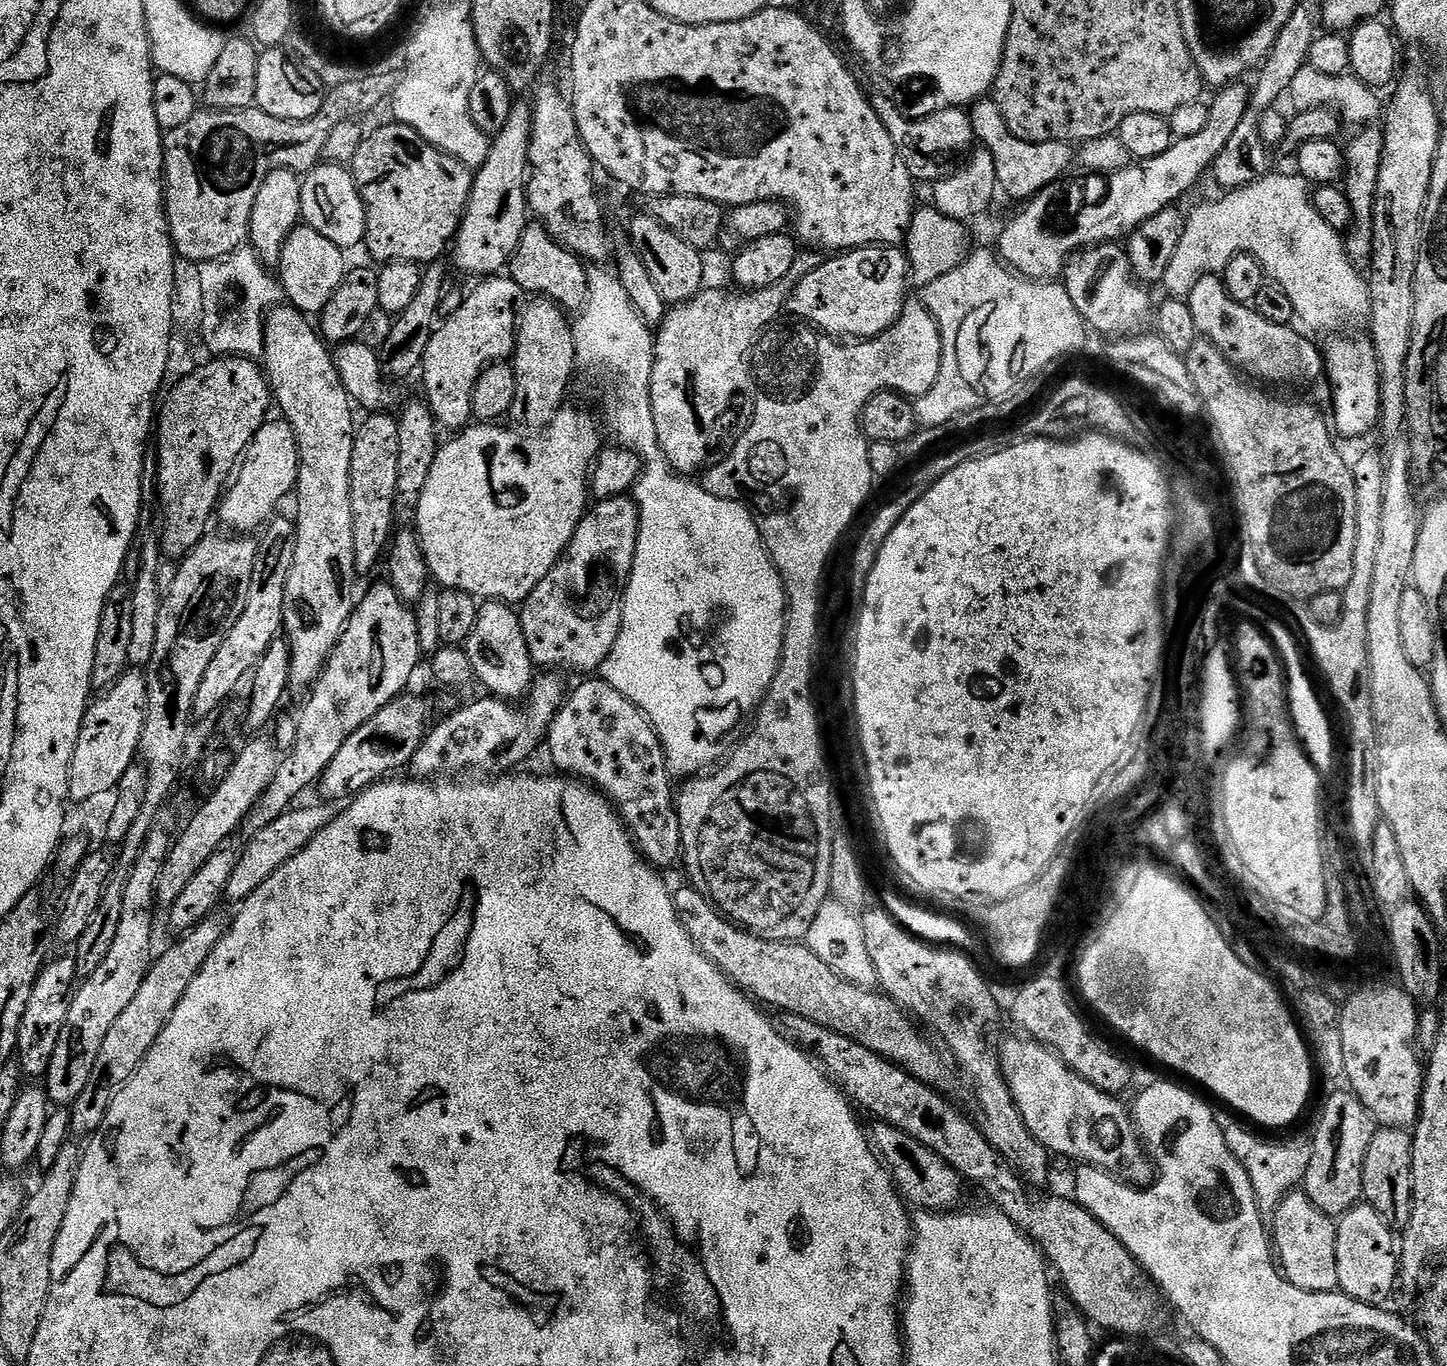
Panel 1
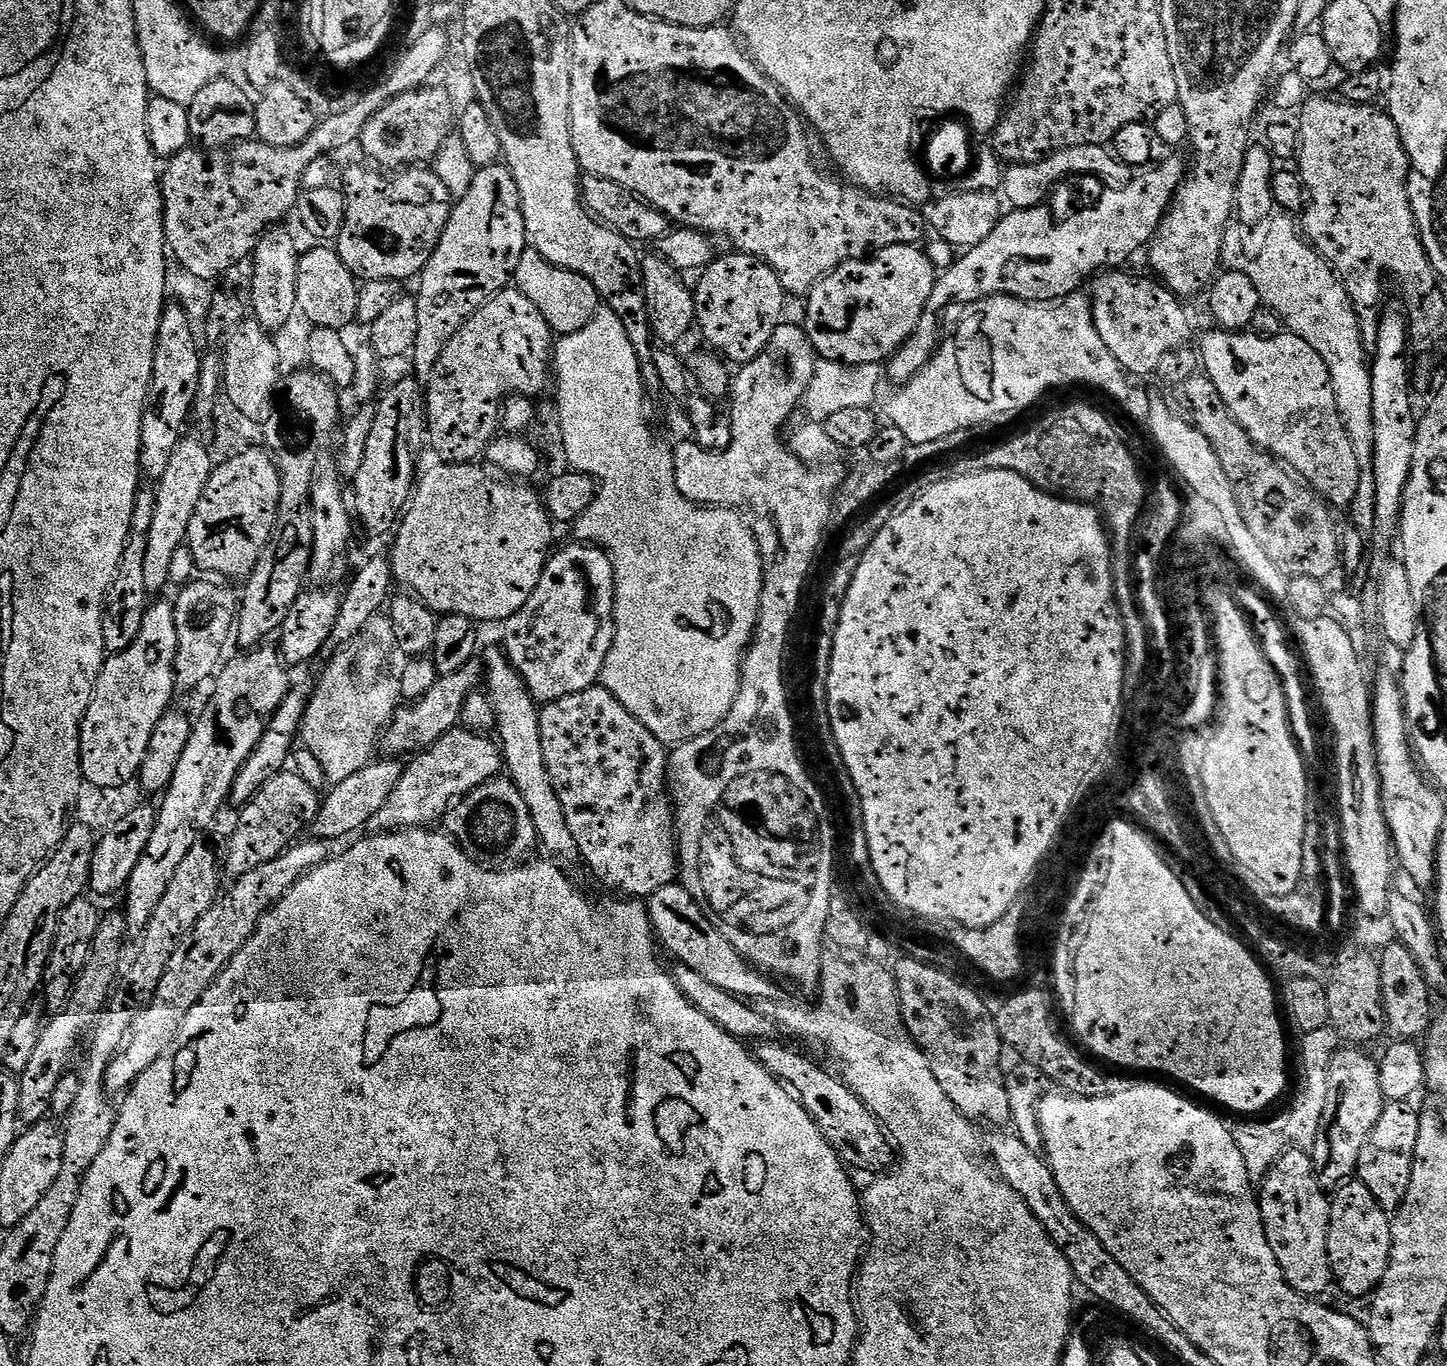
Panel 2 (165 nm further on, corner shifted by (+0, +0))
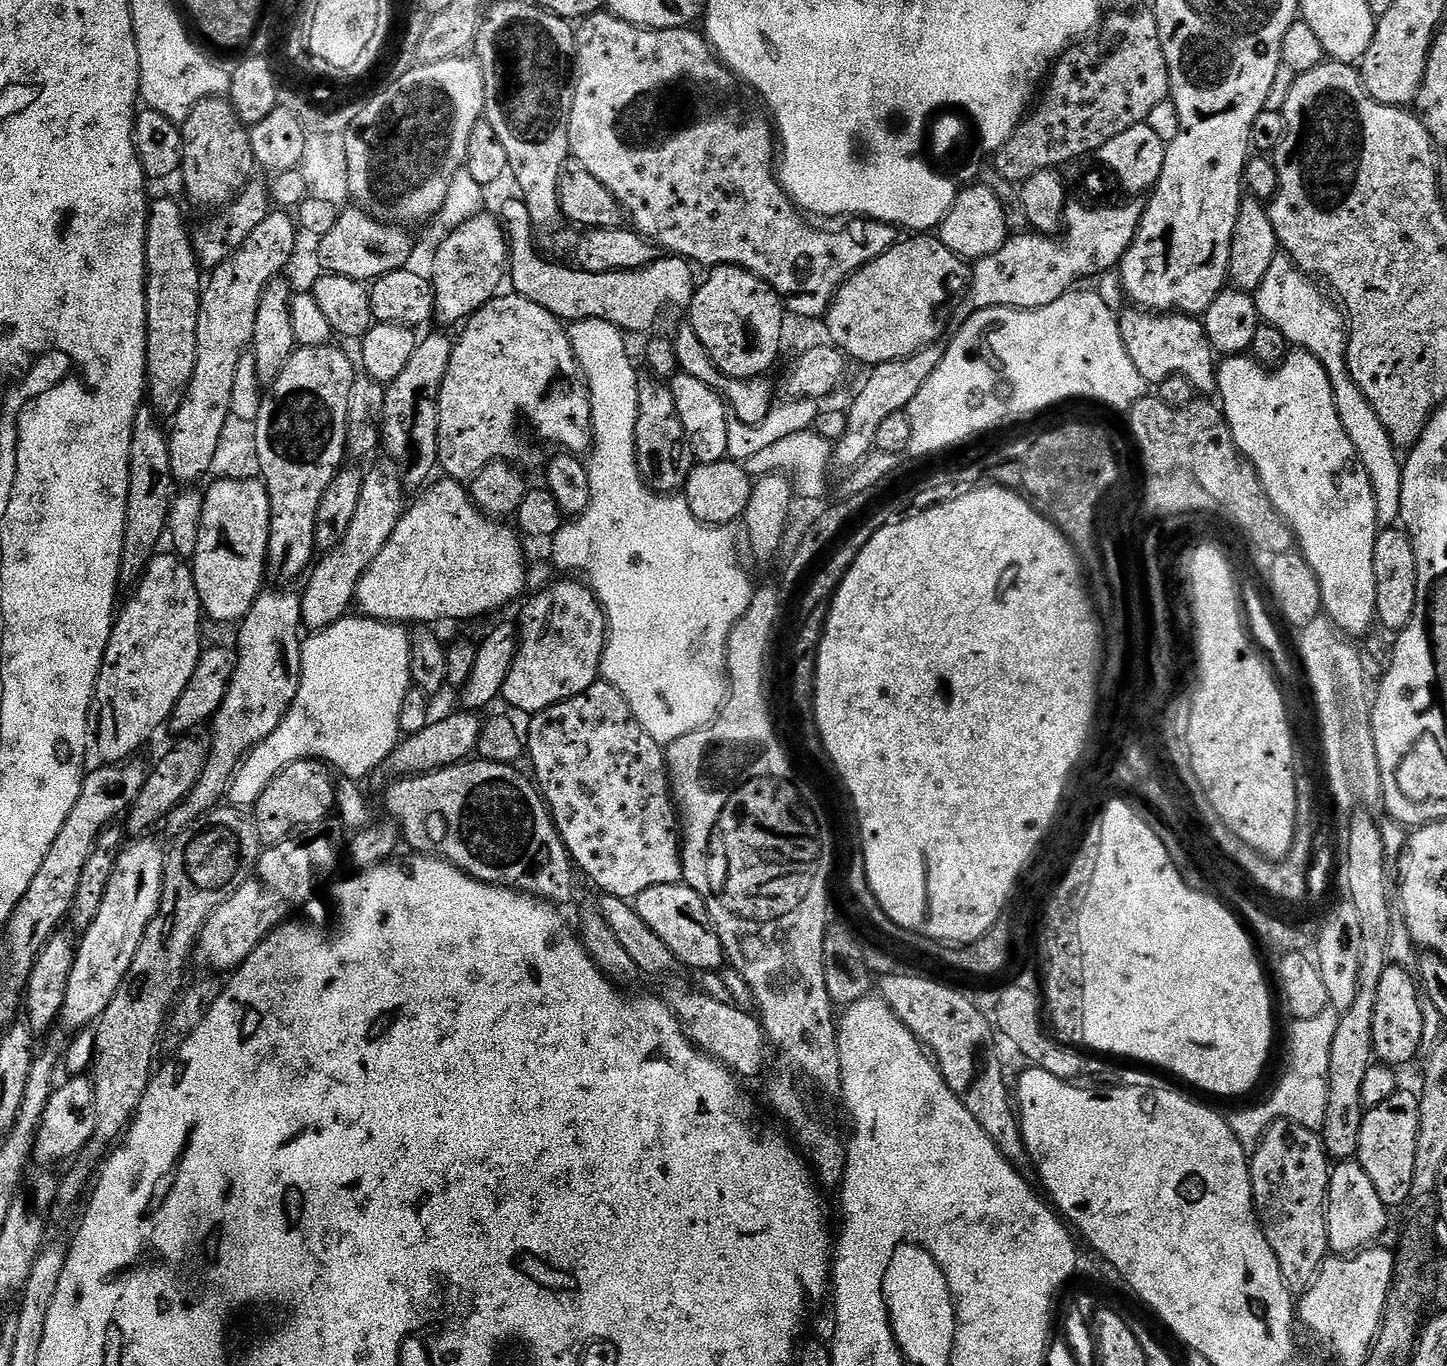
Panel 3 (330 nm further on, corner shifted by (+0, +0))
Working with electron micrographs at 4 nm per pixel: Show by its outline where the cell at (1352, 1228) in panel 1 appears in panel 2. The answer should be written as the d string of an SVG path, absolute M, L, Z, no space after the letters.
M1359 1180L1345 1181L1331 1197L1331 1219L1327 1250L1333 1279L1343 1292L1354 1297L1369 1297L1388 1269L1392 1252L1391 1219Z

